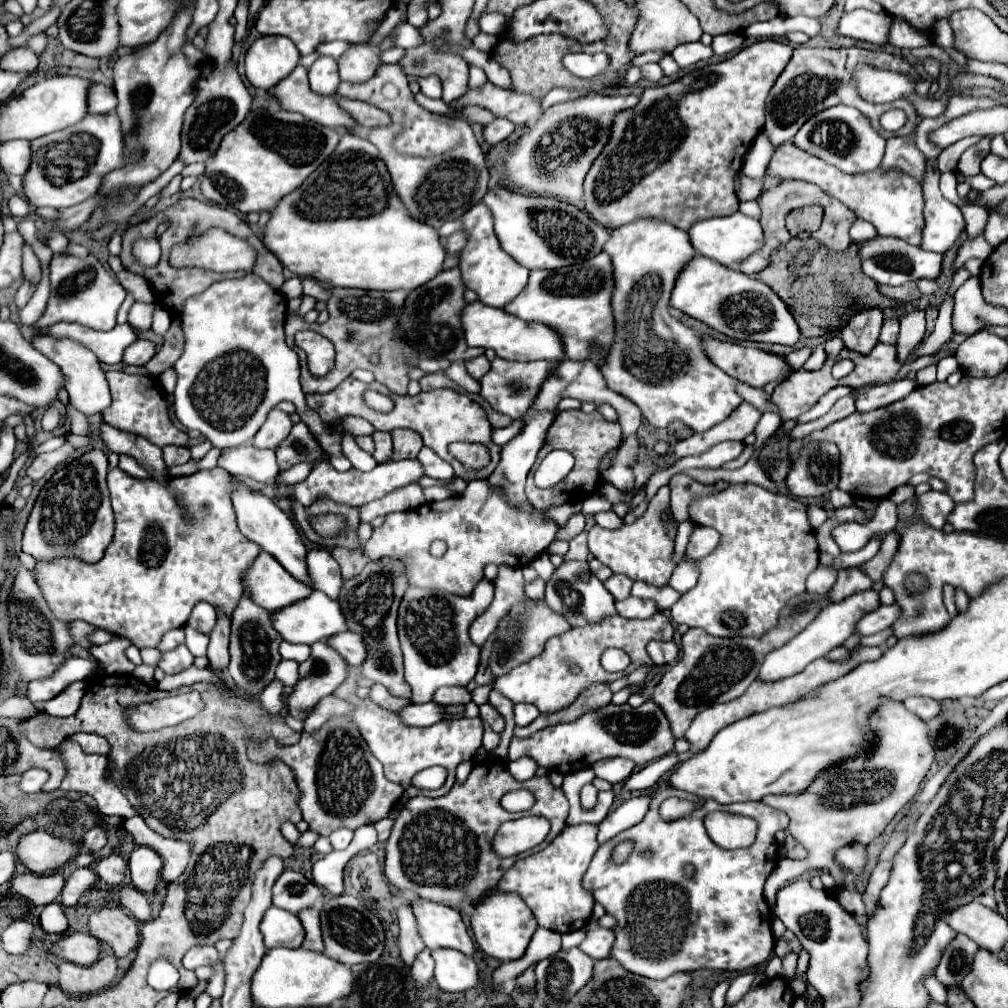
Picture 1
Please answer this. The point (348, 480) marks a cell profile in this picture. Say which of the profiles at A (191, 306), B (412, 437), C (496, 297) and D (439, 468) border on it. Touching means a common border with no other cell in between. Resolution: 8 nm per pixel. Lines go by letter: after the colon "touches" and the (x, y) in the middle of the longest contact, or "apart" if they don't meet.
A: touches (338, 469)
B: touches (402, 459)
C: apart
D: touches (422, 464)

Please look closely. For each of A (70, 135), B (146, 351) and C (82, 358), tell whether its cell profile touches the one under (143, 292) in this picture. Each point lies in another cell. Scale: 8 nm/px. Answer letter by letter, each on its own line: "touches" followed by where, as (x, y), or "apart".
A: apart
B: apart
C: apart

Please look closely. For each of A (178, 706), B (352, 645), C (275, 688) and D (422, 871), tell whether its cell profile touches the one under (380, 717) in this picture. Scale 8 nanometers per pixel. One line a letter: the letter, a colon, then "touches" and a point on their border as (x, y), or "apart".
A: apart
B: touches (353, 665)
C: apart
D: touches (433, 797)

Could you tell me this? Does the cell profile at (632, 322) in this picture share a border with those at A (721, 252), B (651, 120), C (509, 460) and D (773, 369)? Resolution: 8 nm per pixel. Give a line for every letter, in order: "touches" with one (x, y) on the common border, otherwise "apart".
A: touches (690, 243)
B: touches (650, 218)
C: touches (617, 392)
D: touches (714, 363)

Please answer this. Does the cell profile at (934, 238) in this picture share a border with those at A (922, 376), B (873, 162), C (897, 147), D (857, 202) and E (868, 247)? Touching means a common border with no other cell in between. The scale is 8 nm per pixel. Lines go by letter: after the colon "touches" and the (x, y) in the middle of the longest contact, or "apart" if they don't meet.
A: apart
B: apart
C: touches (922, 169)
D: touches (922, 212)
E: touches (929, 251)

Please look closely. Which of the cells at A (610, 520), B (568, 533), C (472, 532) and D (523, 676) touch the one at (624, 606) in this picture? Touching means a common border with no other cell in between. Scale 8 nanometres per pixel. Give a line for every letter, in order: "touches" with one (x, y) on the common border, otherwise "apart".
A: apart
B: apart
C: apart
D: touches (637, 618)

